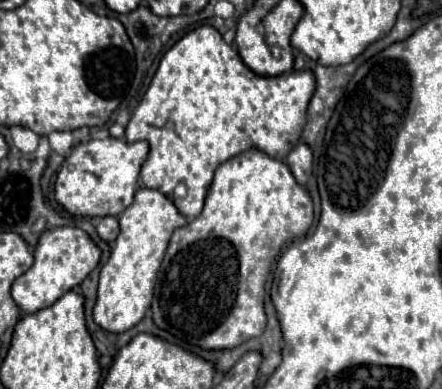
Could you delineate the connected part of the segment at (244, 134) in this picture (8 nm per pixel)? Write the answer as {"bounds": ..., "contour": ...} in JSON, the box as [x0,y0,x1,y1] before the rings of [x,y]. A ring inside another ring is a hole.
{"bounds":[125,25,315,221],"contour":[[[201,25],[193,29],[163,55],[145,97],[141,99],[131,115],[131,121],[125,127],[127,143],[143,139],[151,147],[149,157],[141,167],[143,185],[149,189],[159,189],[163,195],[171,197],[177,211],[191,221],[201,213],[211,177],[221,163],[247,149],[259,149],[265,155],[281,161],[287,157],[287,153],[301,141],[307,105],[313,91],[315,77],[311,71],[291,71],[279,77],[255,77],[245,67],[239,53],[223,41],[221,33],[215,27]],[[177,183],[185,183],[187,187],[187,195],[183,199],[173,197],[173,189]]]}

